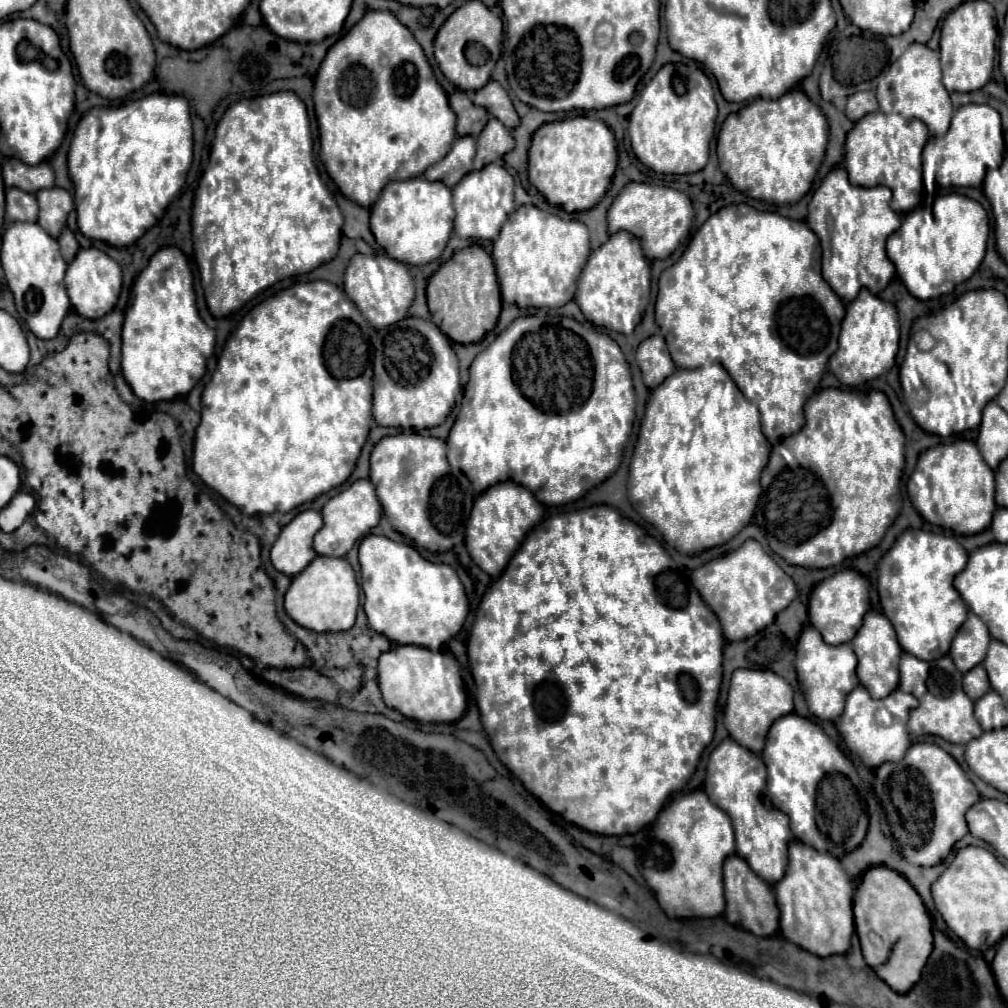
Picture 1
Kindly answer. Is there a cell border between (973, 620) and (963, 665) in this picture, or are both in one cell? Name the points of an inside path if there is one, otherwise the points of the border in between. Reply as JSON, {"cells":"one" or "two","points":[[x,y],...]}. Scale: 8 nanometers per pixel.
{"cells":"one","points":[[983,644]]}

